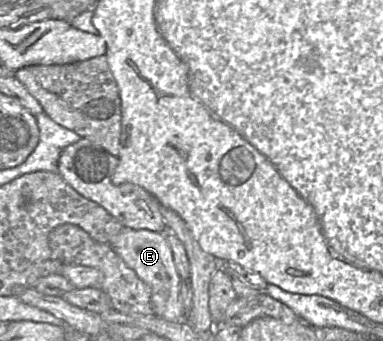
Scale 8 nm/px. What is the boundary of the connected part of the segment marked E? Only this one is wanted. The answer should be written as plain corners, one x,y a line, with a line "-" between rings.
123,226
122,230
110,240
109,245
125,264
150,287
153,315
167,321
186,320
180,296
182,280
176,270
165,233
156,233
146,229
133,230

